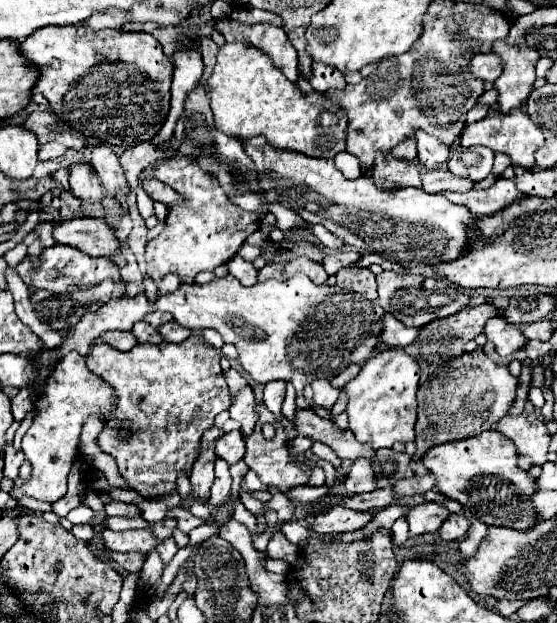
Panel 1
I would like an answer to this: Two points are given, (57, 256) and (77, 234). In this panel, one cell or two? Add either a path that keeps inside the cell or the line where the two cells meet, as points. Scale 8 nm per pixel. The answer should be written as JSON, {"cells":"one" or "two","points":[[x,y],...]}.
{"cells":"two","points":[[56,244],[63,245],[64,247],[76,248],[76,251],[84,252],[84,255],[87,256],[110,258]]}

